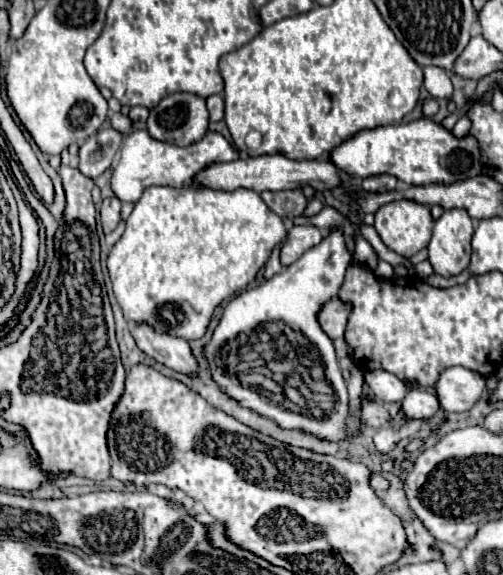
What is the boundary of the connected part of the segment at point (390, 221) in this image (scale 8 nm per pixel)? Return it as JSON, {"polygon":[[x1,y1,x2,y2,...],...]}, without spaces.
{"polygon":[[403,198,381,206,375,212,373,226,391,250,411,258,429,244,433,224,429,206]]}

